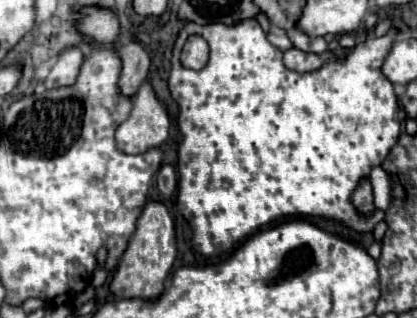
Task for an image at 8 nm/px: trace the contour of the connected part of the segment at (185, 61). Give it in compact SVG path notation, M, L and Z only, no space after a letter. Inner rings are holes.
M191 36L183 46L181 64L191 70L201 70L207 62L209 62L209 44L199 36Z

